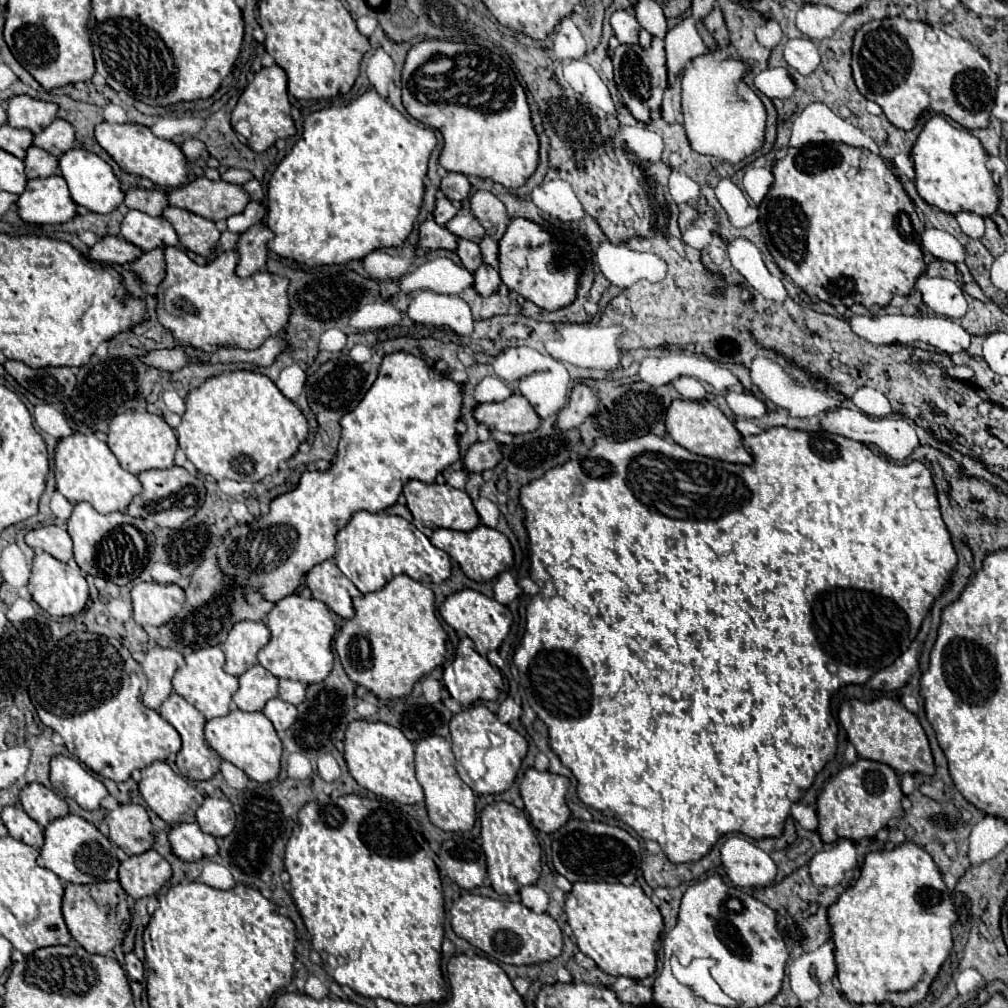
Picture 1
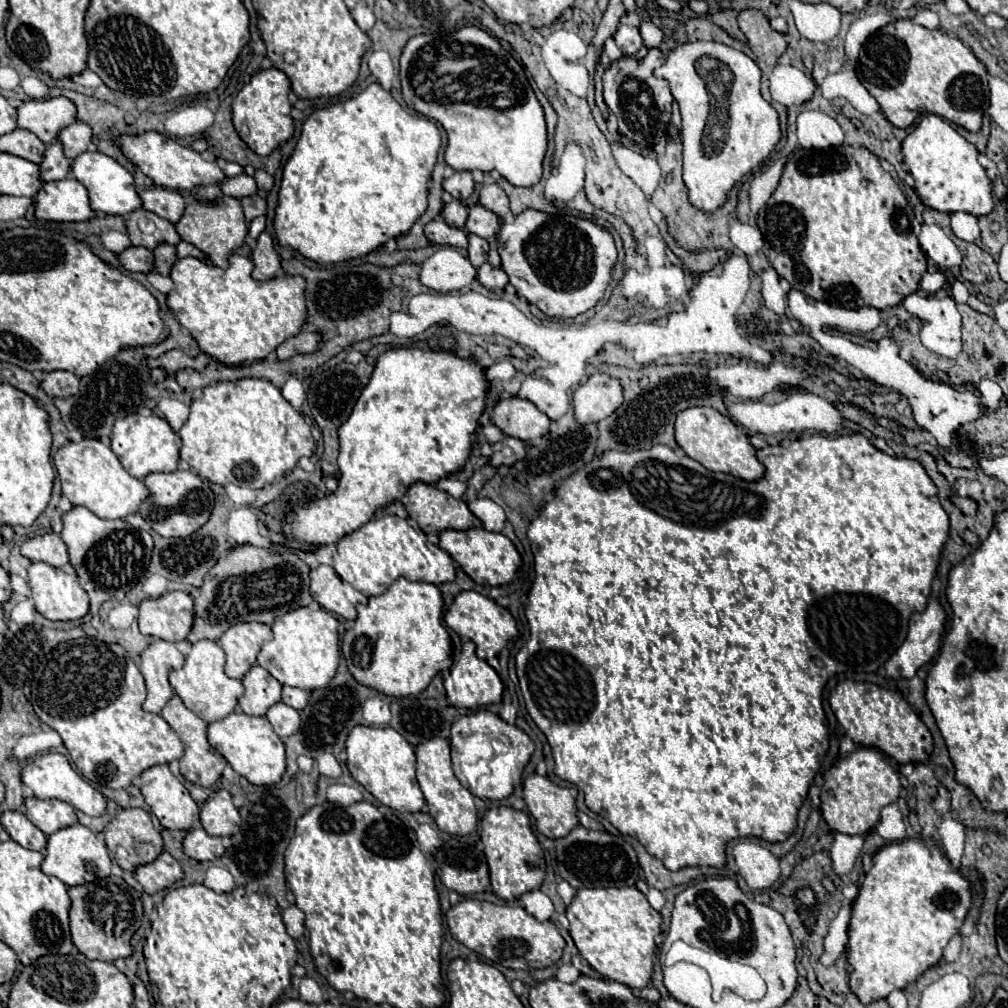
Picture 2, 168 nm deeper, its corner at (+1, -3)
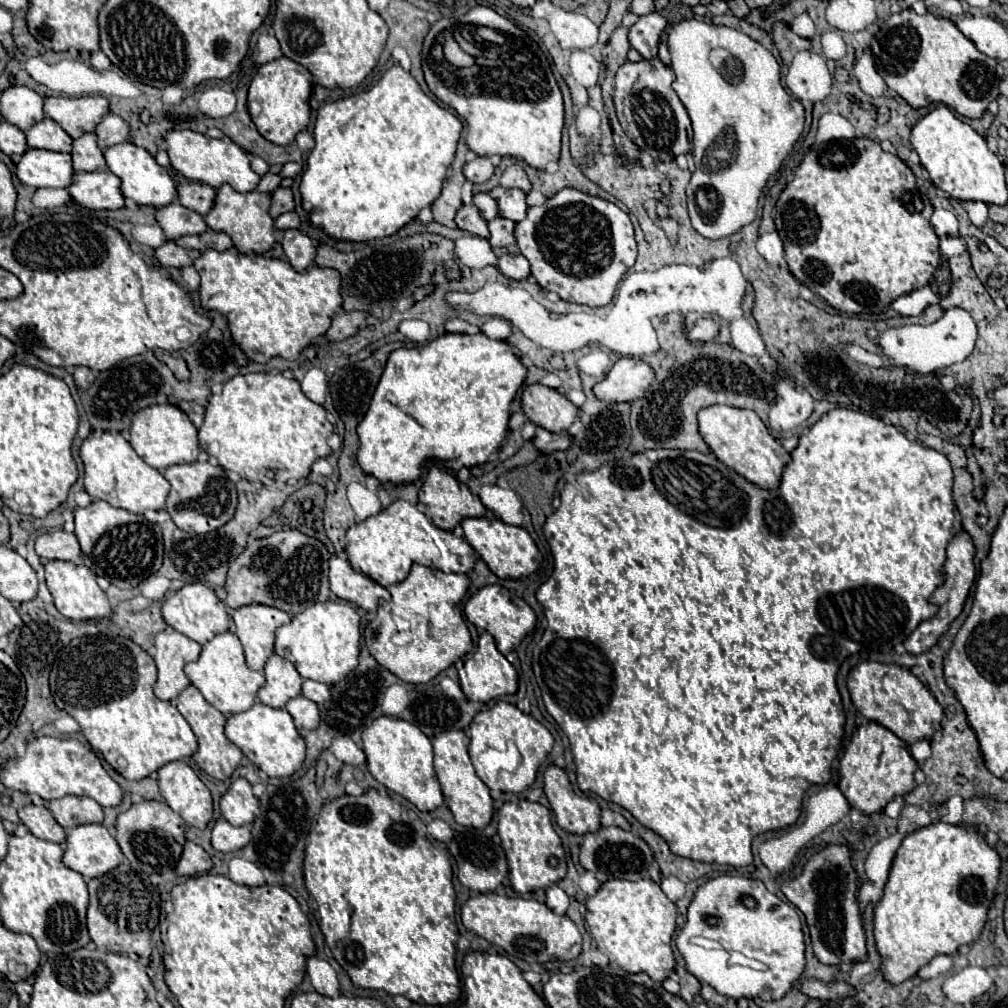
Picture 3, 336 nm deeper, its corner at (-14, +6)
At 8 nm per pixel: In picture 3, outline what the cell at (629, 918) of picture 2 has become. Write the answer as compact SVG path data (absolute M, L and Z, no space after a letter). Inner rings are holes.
M607 880L597 890L595 896L587 900L587 912L584 913L584 921L587 932L590 934L593 946L601 948L605 954L609 954L625 972L645 972L651 980L663 982L669 972L675 968L675 954L671 948L671 936L677 926L677 906L663 894L661 886L653 880Z

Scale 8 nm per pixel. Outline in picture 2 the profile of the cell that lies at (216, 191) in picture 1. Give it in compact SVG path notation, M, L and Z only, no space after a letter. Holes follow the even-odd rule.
M258 195L244 197L244 199L240 199L240 203L242 203L242 209L244 209L246 221L252 221L254 217L266 213L266 201L262 197L258 197Z

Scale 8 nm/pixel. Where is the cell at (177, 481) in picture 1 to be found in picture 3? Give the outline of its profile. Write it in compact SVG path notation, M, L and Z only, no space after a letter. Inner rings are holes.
M209 462L177 464L165 470L165 478L171 484L167 512L183 532L207 534L225 526L233 518L237 508L237 490L235 484L225 476L225 470L221 466L213 466Z

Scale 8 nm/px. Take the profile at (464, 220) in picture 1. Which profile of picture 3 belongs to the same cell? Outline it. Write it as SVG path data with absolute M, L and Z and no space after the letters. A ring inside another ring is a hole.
M509 188L499 200L499 210L501 210L501 216L513 220L513 222L521 222L525 216L527 216L527 194L519 188Z

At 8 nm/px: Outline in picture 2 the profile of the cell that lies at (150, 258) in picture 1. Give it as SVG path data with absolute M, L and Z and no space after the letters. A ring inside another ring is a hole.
M158 245L154 249L154 271L156 273L168 275L174 261L176 261L176 247L174 245Z

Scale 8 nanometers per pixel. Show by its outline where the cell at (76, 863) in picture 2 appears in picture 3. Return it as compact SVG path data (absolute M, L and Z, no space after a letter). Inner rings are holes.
M83 824L67 830L63 864L85 878L99 878L123 862L117 840L103 824Z

